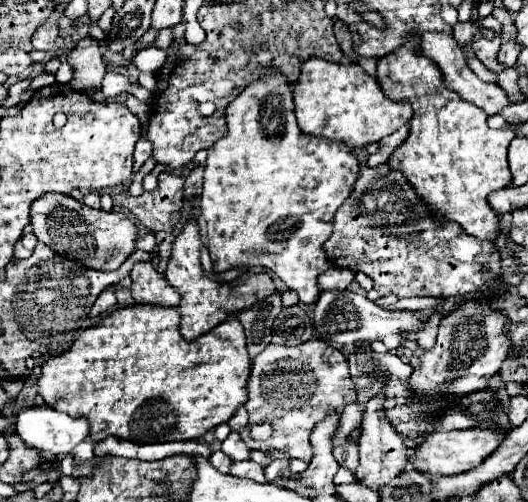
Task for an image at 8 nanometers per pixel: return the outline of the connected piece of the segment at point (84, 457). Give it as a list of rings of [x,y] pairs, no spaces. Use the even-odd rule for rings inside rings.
[[[88,440],[81,442],[72,450],[71,454],[73,455],[76,463],[91,460],[95,457],[94,444]]]

